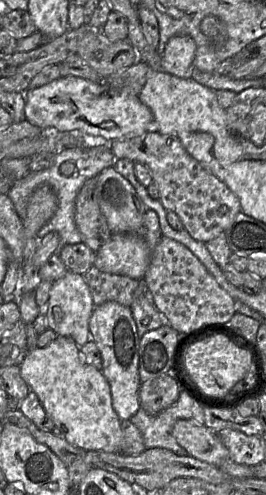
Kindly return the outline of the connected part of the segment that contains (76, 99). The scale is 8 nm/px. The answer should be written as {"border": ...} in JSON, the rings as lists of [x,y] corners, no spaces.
{"border":[[[68,76],[28,89],[24,97],[26,121],[40,129],[52,127],[59,132],[100,136],[110,141],[156,132],[158,128],[150,109],[129,87],[113,90],[106,85]]]}

